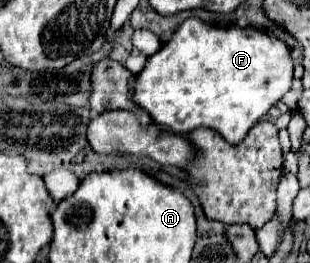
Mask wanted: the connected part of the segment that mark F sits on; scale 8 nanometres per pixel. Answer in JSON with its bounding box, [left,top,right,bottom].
[133,17,293,143]

